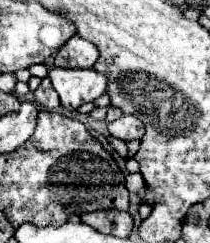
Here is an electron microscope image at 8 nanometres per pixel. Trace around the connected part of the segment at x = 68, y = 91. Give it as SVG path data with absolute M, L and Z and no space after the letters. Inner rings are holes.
M51 67L49 79L61 97L61 105L67 109L77 109L81 103L95 101L107 89L107 77L99 75L95 69Z

